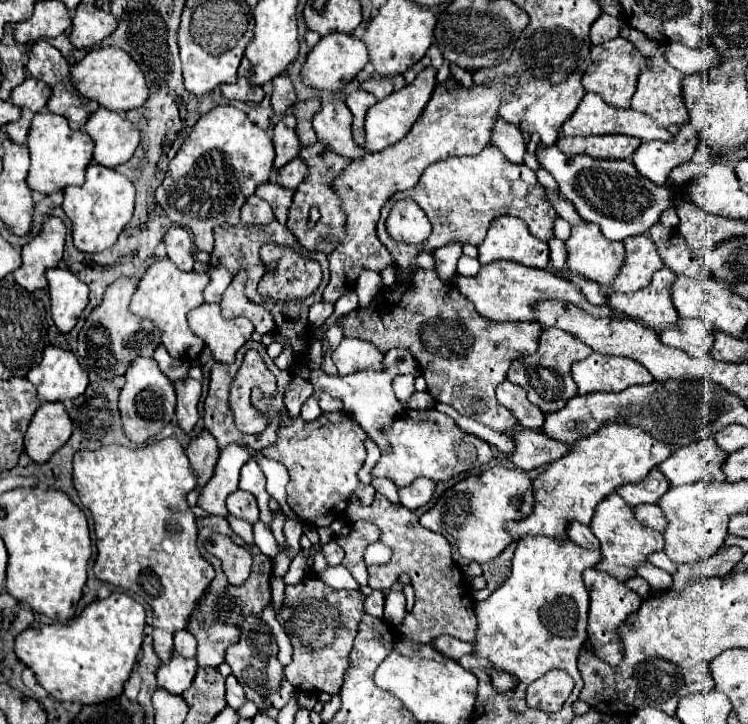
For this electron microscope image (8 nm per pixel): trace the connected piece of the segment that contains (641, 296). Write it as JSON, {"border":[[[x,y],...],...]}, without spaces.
{"border":[[[660,269],[652,277],[650,285],[634,291],[634,293],[614,293],[612,287],[606,287],[608,305],[626,315],[642,319],[650,329],[662,331],[674,321],[678,321],[678,313],[670,301],[670,283],[674,281],[674,273],[670,269]]]}

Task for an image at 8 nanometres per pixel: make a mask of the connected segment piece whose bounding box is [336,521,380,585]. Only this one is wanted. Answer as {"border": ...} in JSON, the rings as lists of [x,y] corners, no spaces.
{"border":[[[352,521],[352,523],[348,523],[340,531],[340,535],[336,537],[338,543],[340,543],[340,547],[346,553],[342,565],[352,573],[352,577],[360,585],[366,585],[366,581],[368,581],[366,563],[364,563],[364,551],[378,537],[380,537],[380,531],[374,529],[372,523],[364,523],[364,521]]]}

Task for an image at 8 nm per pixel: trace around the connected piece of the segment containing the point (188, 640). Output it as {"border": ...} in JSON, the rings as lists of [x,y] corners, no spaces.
{"border":[[[180,629],[178,633],[174,633],[174,649],[182,657],[194,657],[196,655],[196,639],[186,629]]]}

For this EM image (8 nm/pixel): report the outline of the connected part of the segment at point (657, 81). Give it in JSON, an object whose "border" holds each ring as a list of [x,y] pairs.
{"border":[[[624,25],[620,29],[620,37],[626,37],[628,41],[634,43],[634,47],[646,57],[646,69],[640,73],[638,77],[638,87],[636,87],[636,93],[632,97],[632,109],[636,111],[642,111],[642,113],[648,113],[658,125],[662,127],[668,127],[672,123],[686,123],[688,121],[688,109],[684,105],[684,97],[682,97],[682,77],[684,73],[674,69],[672,65],[668,65],[666,57],[664,57],[664,45],[654,41],[654,39],[648,39],[644,33],[638,33],[636,29]]]}

